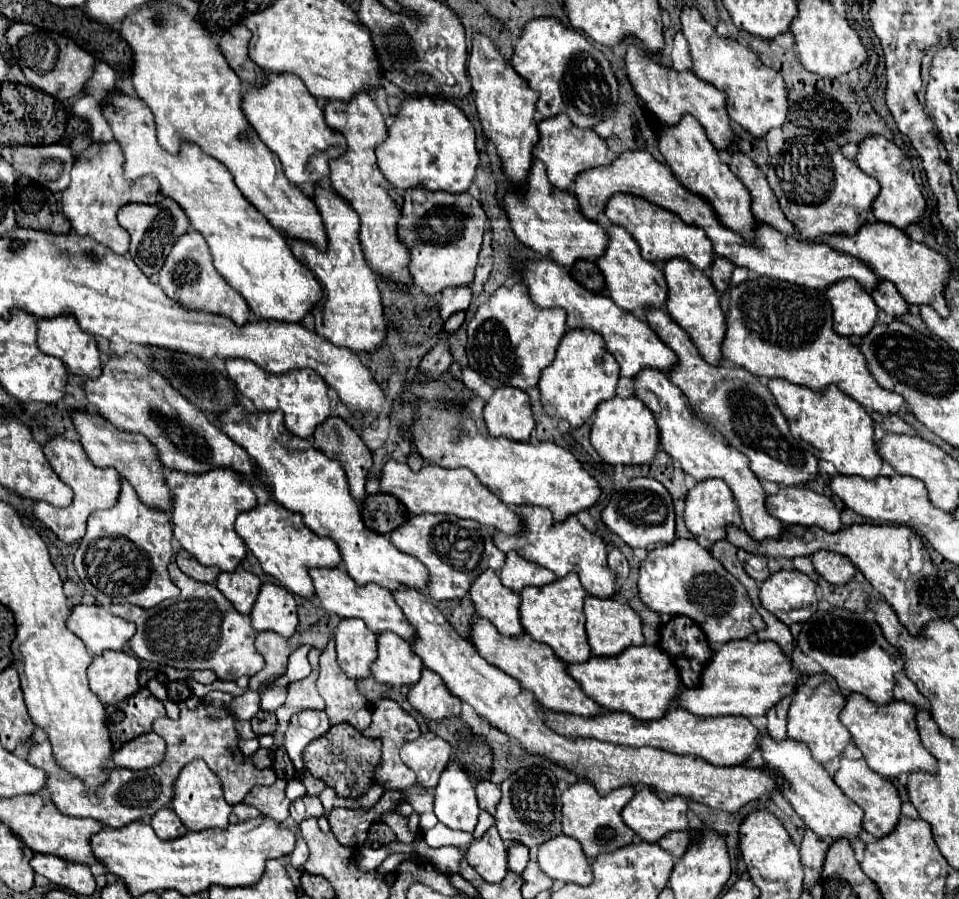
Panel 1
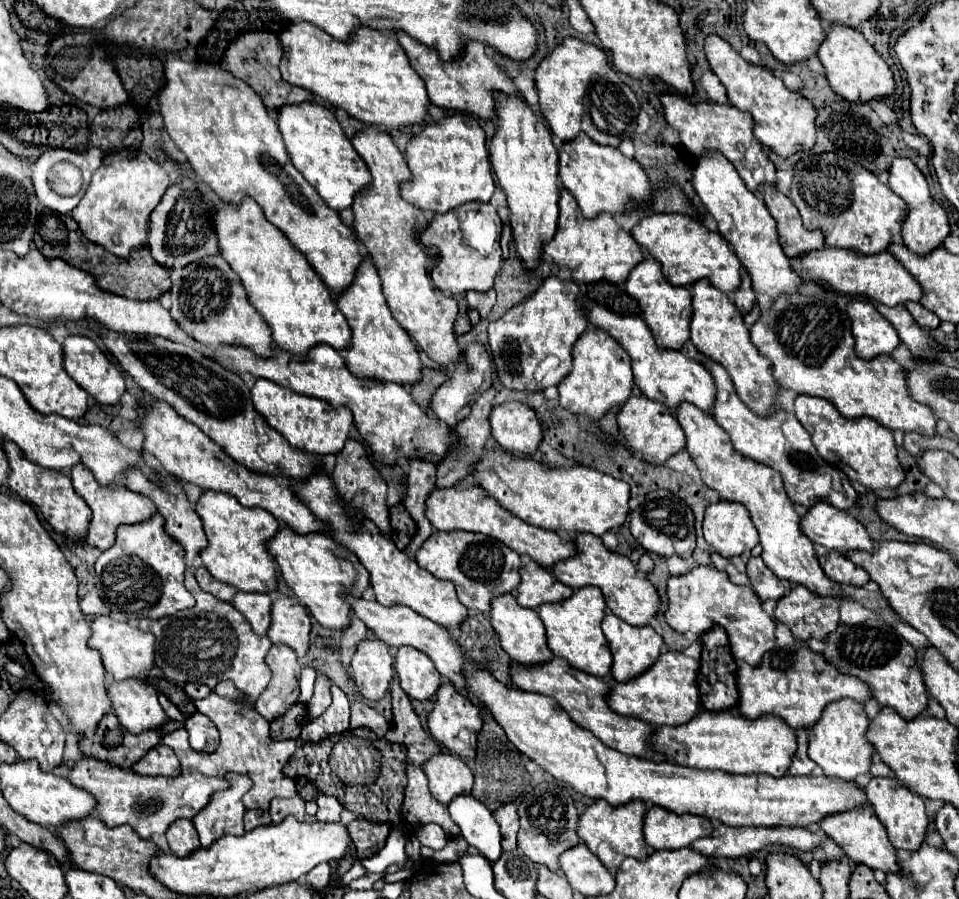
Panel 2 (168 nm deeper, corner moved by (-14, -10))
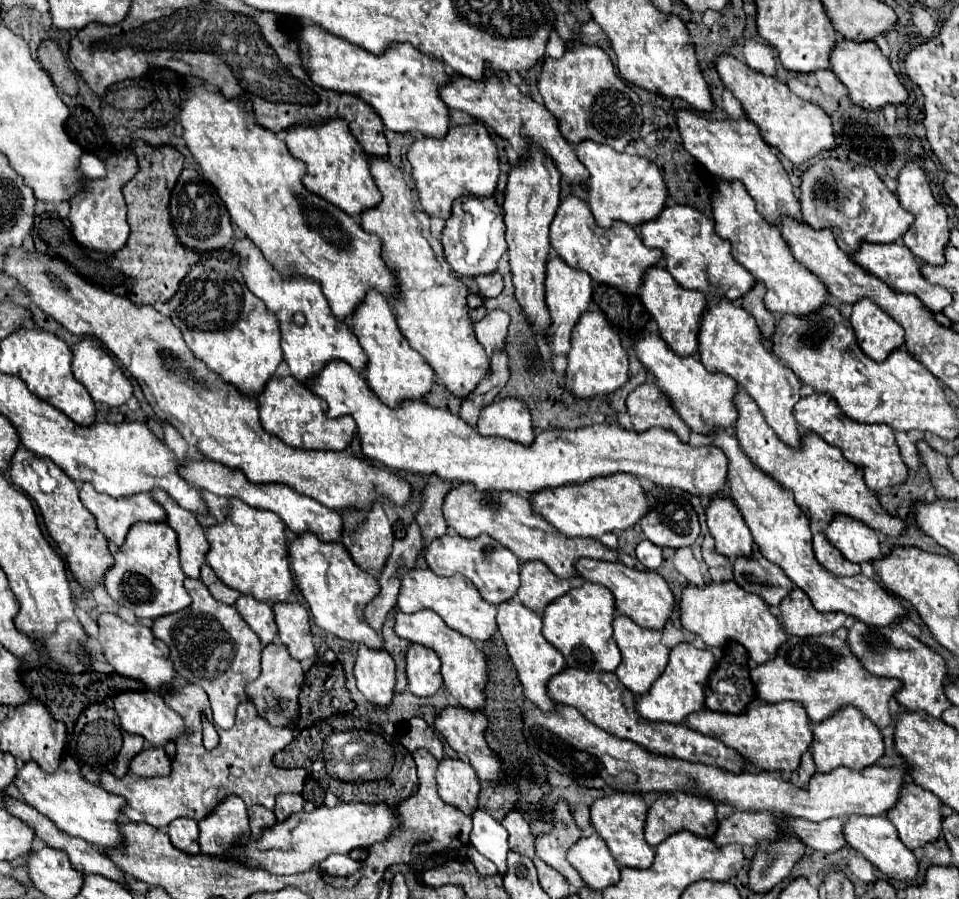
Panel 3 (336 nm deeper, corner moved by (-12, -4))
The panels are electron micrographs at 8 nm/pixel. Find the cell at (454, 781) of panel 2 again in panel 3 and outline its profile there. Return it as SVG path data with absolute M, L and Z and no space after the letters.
M444 758L436 770L438 794L444 802L456 804L464 814L472 814L476 810L476 800L480 792L480 784L476 772L466 760L460 758Z

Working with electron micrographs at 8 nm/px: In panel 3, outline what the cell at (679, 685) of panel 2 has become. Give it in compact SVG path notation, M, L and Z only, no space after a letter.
M678 644L670 650L670 660L662 676L642 696L636 696L636 712L652 722L680 724L692 712L704 708L704 684L708 674L716 668L716 656L710 650L698 650L692 644Z

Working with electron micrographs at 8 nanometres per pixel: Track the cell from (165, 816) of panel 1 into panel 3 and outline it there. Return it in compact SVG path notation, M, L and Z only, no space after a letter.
M176 818L168 826L168 836L176 848L180 848L186 854L200 852L198 844L198 824L192 818Z

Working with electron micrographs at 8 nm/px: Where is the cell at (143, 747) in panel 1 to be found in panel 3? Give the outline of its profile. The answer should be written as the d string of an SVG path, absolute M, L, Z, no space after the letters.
M148 746L130 762L130 772L136 776L168 776L172 762L164 748Z

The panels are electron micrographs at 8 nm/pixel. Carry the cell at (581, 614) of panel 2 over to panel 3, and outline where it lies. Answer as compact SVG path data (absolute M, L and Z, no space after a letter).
M584 582L580 588L572 588L562 598L554 600L544 610L544 638L562 652L564 660L572 668L614 672L620 664L620 652L612 638L612 620L616 616L614 596L606 586Z

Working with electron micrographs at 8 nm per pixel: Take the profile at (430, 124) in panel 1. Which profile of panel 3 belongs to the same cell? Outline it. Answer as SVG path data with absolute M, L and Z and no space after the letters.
M480 122L452 126L444 138L418 138L408 148L408 162L412 164L412 176L416 180L416 192L424 212L444 220L450 216L454 198L464 194L492 196L500 174L496 144Z

